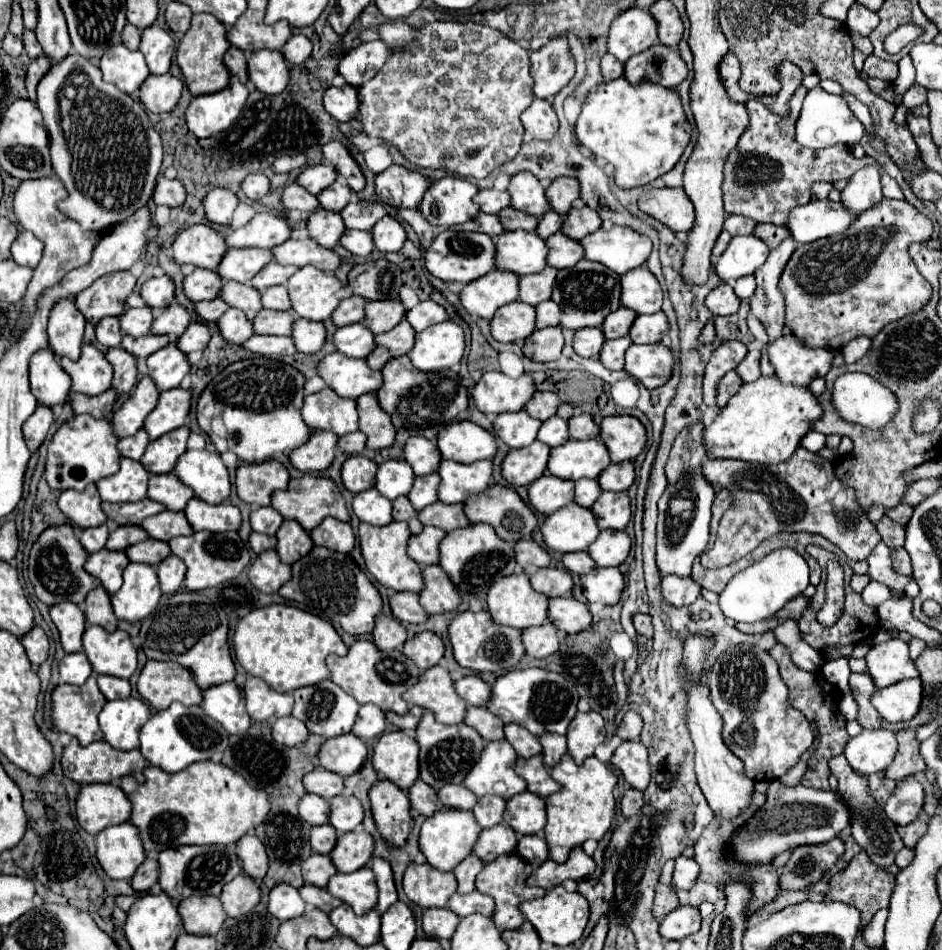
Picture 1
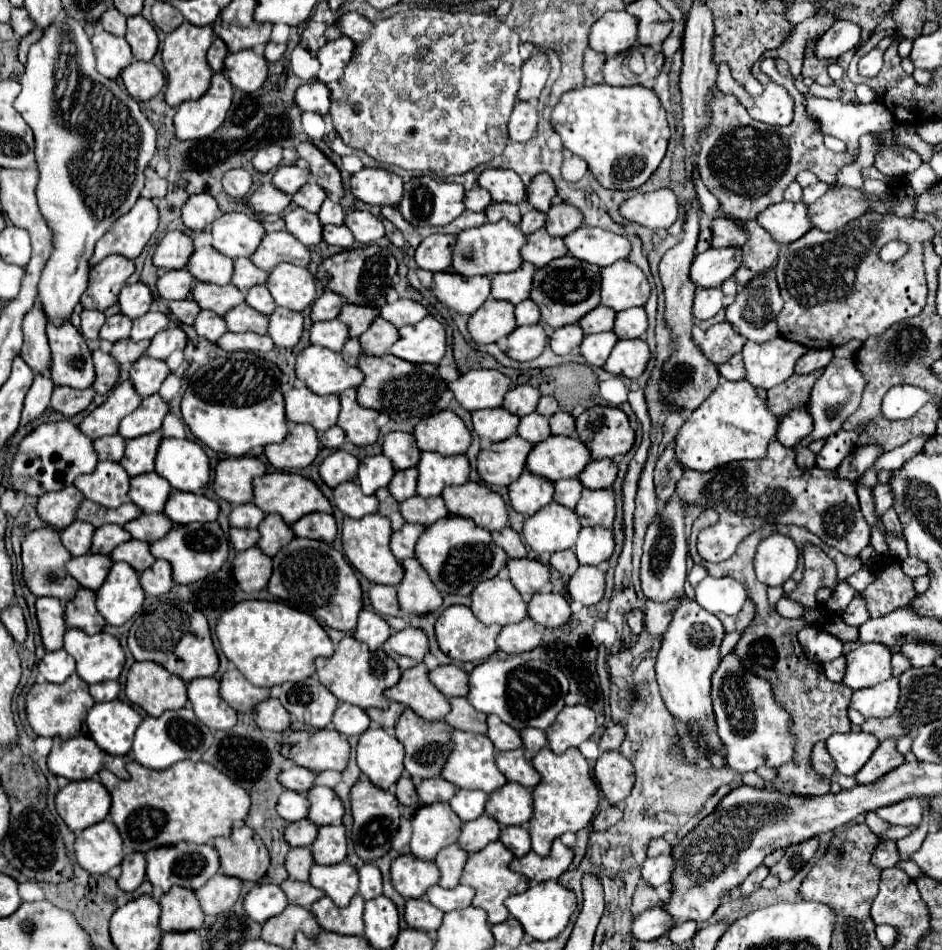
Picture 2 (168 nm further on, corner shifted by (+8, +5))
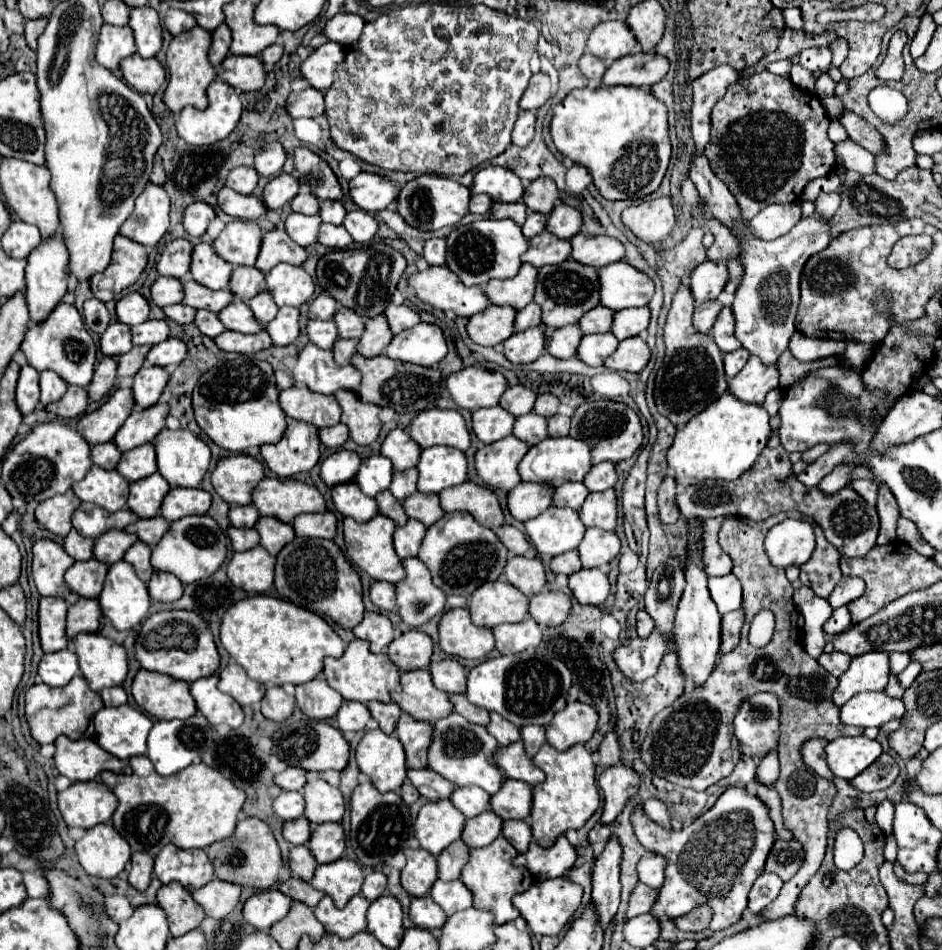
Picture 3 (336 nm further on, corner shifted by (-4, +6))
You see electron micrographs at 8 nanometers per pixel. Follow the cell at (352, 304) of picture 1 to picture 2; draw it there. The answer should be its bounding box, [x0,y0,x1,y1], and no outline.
[311,290,343,320]

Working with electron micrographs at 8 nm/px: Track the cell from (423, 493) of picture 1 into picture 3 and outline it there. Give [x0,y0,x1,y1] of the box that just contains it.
[389,469,419,499]

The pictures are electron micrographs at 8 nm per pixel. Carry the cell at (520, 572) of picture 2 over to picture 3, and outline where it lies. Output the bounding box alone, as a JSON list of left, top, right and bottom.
[505,555,547,597]

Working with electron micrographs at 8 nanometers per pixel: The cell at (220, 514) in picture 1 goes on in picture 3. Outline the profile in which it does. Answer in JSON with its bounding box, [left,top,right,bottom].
[161,489,211,521]

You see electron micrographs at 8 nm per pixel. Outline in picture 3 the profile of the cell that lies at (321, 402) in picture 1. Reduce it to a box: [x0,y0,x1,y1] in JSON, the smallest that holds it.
[279,385,341,429]

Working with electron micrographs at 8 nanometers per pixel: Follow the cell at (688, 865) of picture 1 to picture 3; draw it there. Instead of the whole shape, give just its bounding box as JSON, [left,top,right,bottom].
[637,855,665,889]

